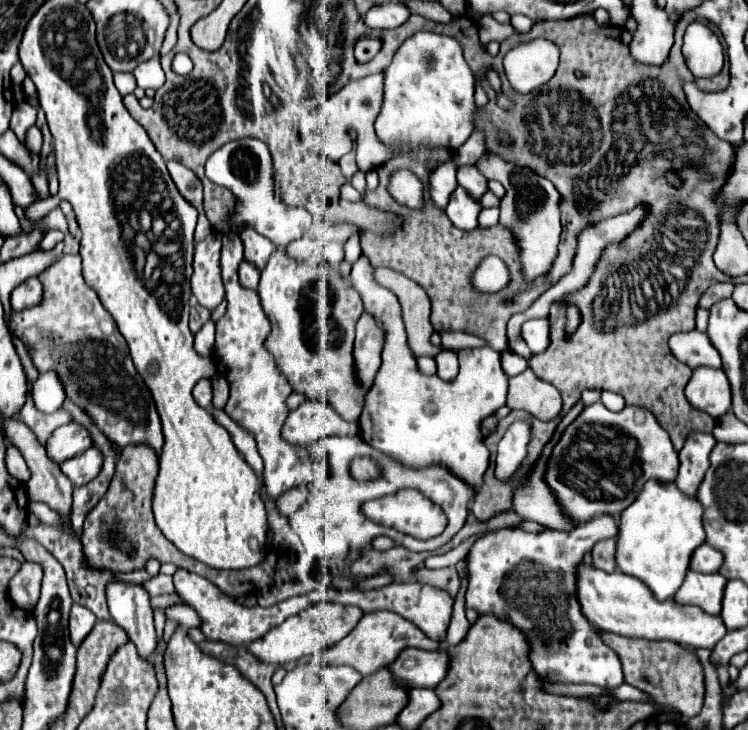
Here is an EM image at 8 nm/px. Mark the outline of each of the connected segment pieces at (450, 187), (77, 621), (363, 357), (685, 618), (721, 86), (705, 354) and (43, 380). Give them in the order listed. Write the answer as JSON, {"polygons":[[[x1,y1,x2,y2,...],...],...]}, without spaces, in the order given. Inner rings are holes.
{"polygons":[[[449,160,449,162,445,162,445,164,439,164,439,166,435,168,435,172,431,174,429,192,431,192,433,202,435,202,441,210,447,206,451,192,457,188,455,170,457,170,457,166]],[[73,604,71,608,71,618,69,618,69,632,71,632,71,642,75,646,79,646,85,636,93,630,97,618,93,616,93,612,89,612,85,606,81,604]],[[363,314,357,322,357,338,353,348,353,358,357,364,357,380,359,384,369,390,373,386,375,374,381,366,381,348,383,334,377,326,377,320,371,314]],[[581,564,577,568,577,600,581,604,583,616,587,616,593,626,597,626,599,630,605,630,605,632,619,634,619,636,645,638,645,640,671,640,681,646,689,646,689,648,697,650,697,648,713,648,727,634,721,616,711,616,697,606,681,606,673,598,659,602,641,580,637,580,629,574,623,574,623,572,609,574,609,572,597,570,595,566]],[[725,68,721,74,709,78,709,80,701,80,701,90,713,90,713,92,719,92,719,90,725,90,729,86,729,70]],[[699,330,691,332,679,332,673,334,669,340,669,346,673,354,687,364,691,370,699,366,711,366,711,368,721,368,721,358,715,346,709,342,709,336]],[[45,372,33,384,33,400,41,412,55,412,65,400,65,386,55,372]]]}

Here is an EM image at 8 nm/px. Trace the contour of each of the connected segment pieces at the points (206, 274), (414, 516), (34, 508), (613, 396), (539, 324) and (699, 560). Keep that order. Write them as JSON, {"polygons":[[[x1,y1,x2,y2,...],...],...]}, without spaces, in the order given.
{"polygons":[[[213,232,205,240,195,246,195,260,193,260,193,276,191,276,191,290,197,302,211,312,223,302,223,282,221,282,221,234]],[[401,490,397,494,389,494,389,496,383,496,383,498,377,498,377,500,367,500,361,508,363,508,361,512,369,520,383,524,383,526,389,526,389,528,397,528,399,532,407,532,409,536,415,536,415,538,421,538,421,540,427,540,427,538,441,534,445,524,447,524,447,518,441,512,441,508,417,490]],[[29,502,28,509,44,524,61,526,61,518,57,512,42,502]],[[602,391,601,401,607,409,614,412,618,412,625,407,625,401,623,397,613,392]],[[529,320,521,328,521,338,533,354,541,354,549,346,549,320]],[[701,544,691,558,691,570,695,572,705,572,705,574,719,572,721,564,723,564,723,554,709,544]]]}

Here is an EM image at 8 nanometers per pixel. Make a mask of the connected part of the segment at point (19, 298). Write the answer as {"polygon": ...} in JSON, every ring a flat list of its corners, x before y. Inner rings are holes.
{"polygon":[[35,276,27,278,23,284,19,284,13,290,13,294,11,294,11,306,13,306,13,310,33,308,33,306,41,304,41,296,43,296,41,282]]}

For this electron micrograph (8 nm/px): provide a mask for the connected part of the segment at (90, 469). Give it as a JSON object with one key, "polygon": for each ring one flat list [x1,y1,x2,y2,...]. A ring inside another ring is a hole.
{"polygon":[[91,446,83,454,65,460,61,464,61,470,75,486,85,486,101,472,101,466,103,466,103,454,95,446]]}

